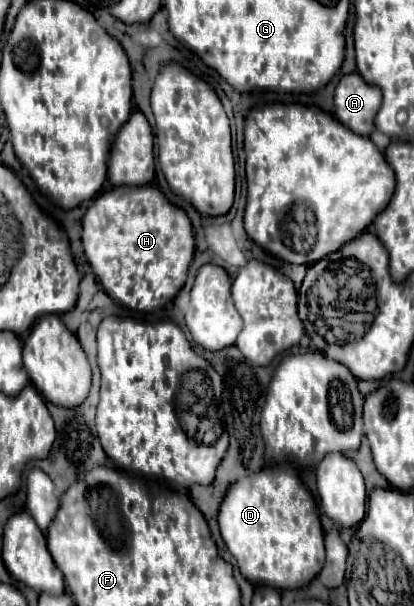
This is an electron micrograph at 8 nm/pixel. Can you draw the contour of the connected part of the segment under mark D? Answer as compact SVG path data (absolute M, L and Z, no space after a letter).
M290 464L264 468L232 484L220 506L218 524L228 552L238 562L240 574L252 584L266 584L276 590L294 590L310 584L310 580L316 578L316 574L322 570L324 532L320 526L316 502Z

